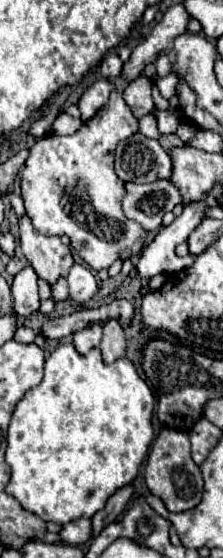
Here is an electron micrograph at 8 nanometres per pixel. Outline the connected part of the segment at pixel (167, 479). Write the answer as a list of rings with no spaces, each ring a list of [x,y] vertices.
[[[164,427],[160,431],[160,435],[150,445],[144,477],[148,489],[154,495],[158,495],[166,503],[166,507],[174,513],[194,509],[202,501],[202,491],[204,491],[202,473],[200,467],[190,457],[190,439],[188,433],[184,431],[170,431],[170,427]]]

